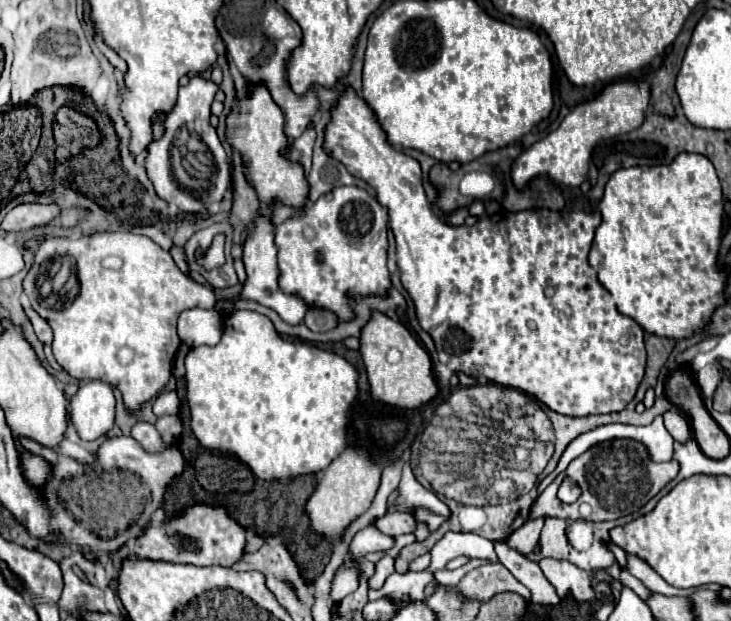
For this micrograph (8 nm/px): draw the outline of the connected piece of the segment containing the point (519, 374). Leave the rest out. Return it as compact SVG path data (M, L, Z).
M347 90L341 94L337 108L331 110L331 124L327 126L325 132L325 148L331 152L333 158L343 162L347 170L357 176L367 180L373 190L377 192L377 200L389 210L389 224L393 230L393 236L397 240L397 266L399 266L399 276L401 284L407 290L409 298L413 300L415 306L415 316L425 332L431 334L435 348L439 354L451 354L447 366L453 372L465 372L479 382L495 382L507 388L517 388L529 396L535 396L539 402L543 402L549 410L565 416L589 416L589 414L609 414L609 412L619 412L623 410L635 396L639 382L643 380L645 374L647 353L643 344L643 330L639 324L627 316L621 316L615 308L615 304L609 300L609 294L601 284L597 284L597 274L587 262L587 254L593 242L593 234L597 224L601 222L601 216L597 212L553 212L549 208L533 208L533 210L523 210L523 212L499 212L499 216L481 216L477 224L473 226L451 226L443 220L437 218L433 212L427 194L421 184L421 168L419 162L405 156L403 152L397 152L387 140L383 130L379 128L373 112L369 106L359 98L353 90Z

